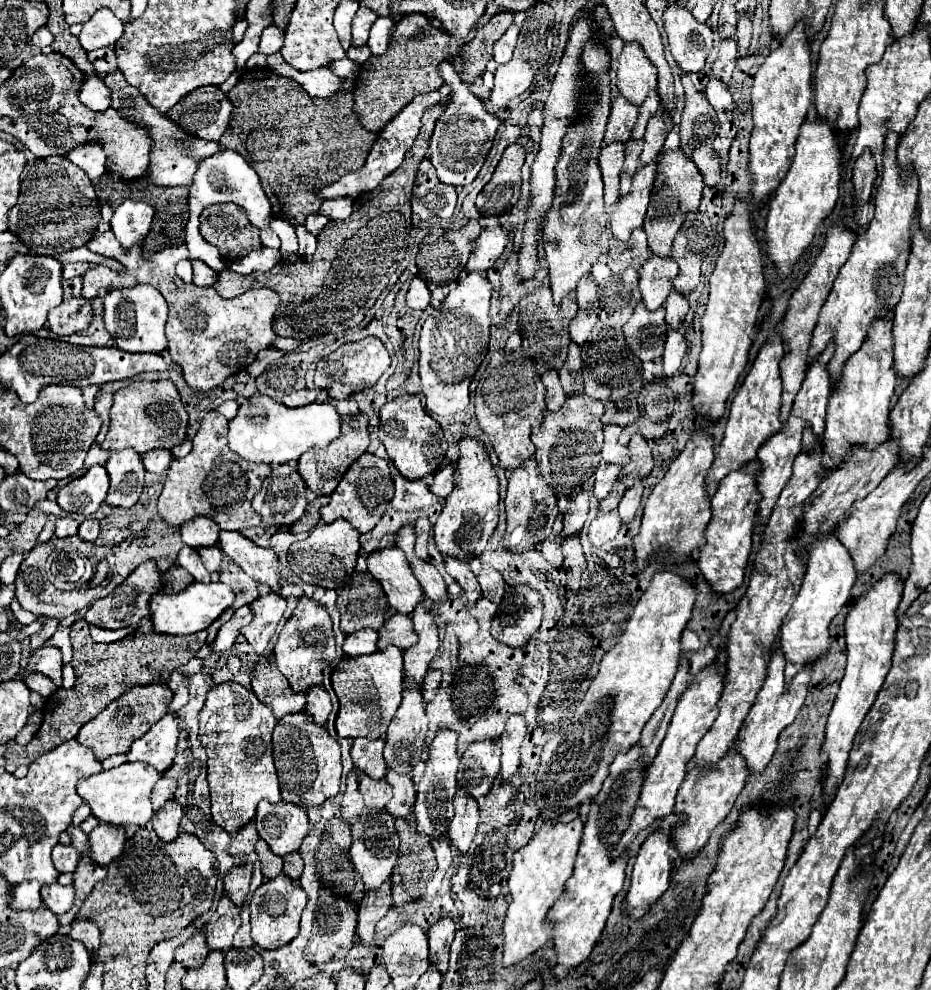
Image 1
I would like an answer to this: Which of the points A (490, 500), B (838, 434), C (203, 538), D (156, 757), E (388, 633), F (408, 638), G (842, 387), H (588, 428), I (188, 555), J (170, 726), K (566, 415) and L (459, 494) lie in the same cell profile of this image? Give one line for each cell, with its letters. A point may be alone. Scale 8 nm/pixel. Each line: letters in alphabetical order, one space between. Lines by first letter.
A L
B G
C
D J
E F
H K
I

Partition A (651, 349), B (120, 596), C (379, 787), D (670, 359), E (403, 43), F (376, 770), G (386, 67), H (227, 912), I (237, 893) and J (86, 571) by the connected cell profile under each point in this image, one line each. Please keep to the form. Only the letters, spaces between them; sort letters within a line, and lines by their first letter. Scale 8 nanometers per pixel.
A
B
C
D
E G
F
H
I
J

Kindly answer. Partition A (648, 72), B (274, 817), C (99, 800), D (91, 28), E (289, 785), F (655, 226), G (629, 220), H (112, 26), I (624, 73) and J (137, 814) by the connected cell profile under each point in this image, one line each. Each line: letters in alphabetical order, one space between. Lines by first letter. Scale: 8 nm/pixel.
A I
B
C J
D H
E
F
G

